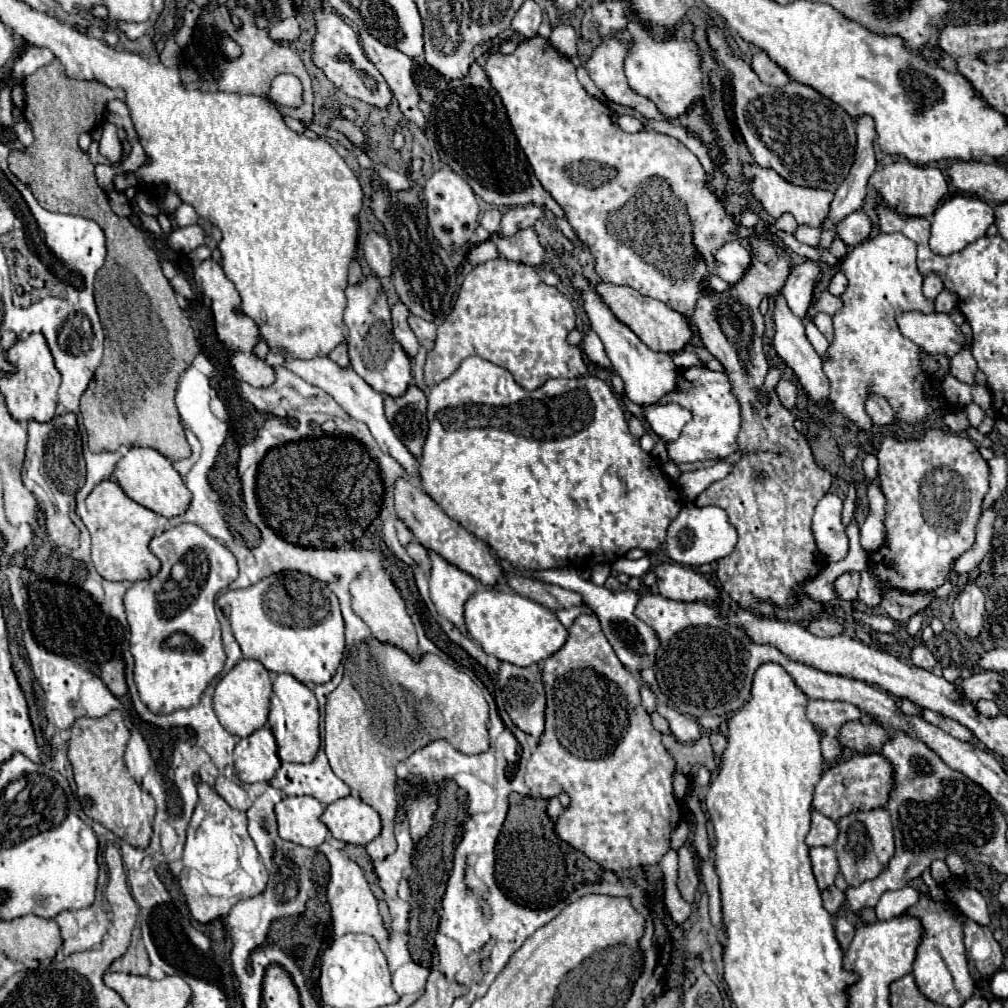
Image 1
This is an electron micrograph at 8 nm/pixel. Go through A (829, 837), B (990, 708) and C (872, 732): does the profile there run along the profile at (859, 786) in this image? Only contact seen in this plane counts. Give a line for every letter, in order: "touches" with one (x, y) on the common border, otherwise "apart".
A: touches (824, 815)
B: apart
C: touches (868, 753)

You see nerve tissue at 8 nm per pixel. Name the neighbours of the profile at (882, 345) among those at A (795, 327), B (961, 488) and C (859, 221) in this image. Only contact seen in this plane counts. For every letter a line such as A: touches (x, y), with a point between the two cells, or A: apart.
A: touches (827, 378)
B: touches (953, 432)
C: touches (859, 243)

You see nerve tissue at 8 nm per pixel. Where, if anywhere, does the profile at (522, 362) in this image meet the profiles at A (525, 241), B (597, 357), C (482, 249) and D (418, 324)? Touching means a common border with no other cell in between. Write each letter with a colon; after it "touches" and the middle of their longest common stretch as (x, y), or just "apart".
A: touches (518, 262)
B: touches (583, 355)
C: touches (486, 261)
D: touches (434, 338)

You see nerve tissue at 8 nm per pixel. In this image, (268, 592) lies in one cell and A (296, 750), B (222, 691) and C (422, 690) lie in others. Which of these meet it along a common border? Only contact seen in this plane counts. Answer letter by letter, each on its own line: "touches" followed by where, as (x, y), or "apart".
A: touches (294, 677)
B: touches (260, 663)
C: touches (343, 659)

